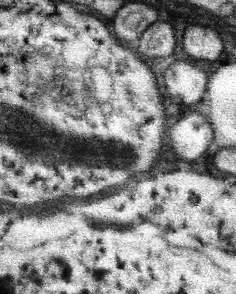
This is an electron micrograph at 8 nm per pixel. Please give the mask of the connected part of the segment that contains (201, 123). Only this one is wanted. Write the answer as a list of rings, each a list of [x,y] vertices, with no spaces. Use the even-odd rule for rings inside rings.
[[[188,113],[169,126],[168,150],[182,161],[194,161],[212,142],[212,126],[201,113]]]

